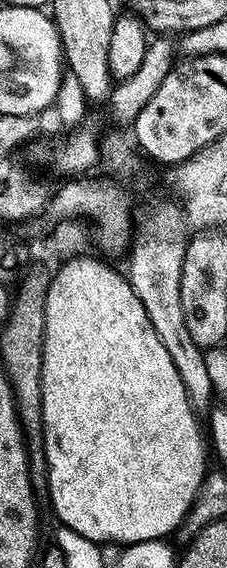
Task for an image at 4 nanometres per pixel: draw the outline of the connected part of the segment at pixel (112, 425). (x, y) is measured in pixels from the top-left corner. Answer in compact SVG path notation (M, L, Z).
M77 254L65 259L61 263L64 265L60 269L55 269L45 298L44 359L41 362L41 378L44 449L48 459L47 499L52 500L52 508L60 519L59 523L82 534L82 538L90 538L97 542L109 540L112 544L120 544L119 546L137 544L143 540L168 538L175 533L188 515L203 485L206 475L204 463L209 456L206 451L206 436L202 431L202 424L200 426L196 421L198 413L186 394L186 386L182 386L182 378L178 376L178 370L174 370L174 362L170 362L170 354L166 354L162 338L154 334L154 326L150 326L150 318L146 318L146 310L142 307L142 302L138 302L138 294L134 294L127 275L123 271L115 272L102 261L86 255Z

